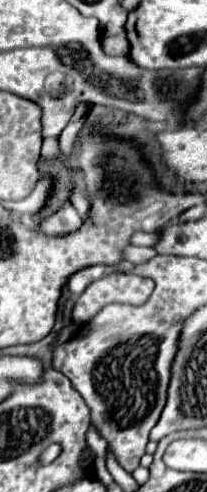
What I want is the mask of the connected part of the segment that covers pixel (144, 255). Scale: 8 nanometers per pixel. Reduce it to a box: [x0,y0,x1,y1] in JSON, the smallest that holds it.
[125,245,157,265]

